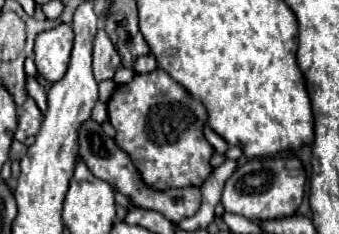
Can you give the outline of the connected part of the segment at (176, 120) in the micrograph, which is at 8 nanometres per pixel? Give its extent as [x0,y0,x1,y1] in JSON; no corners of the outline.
[107,67,215,191]

